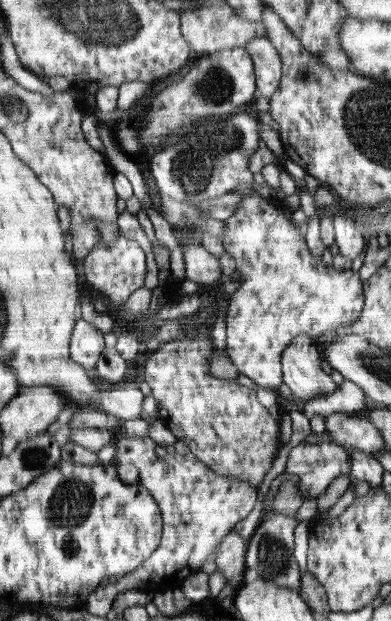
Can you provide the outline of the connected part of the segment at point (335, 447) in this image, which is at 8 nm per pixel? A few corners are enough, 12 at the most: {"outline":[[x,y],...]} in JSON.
{"outline":[[330,440],[301,442],[285,472],[299,476],[305,502],[317,500],[341,474],[347,449]]}

